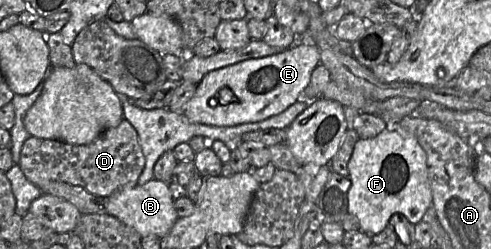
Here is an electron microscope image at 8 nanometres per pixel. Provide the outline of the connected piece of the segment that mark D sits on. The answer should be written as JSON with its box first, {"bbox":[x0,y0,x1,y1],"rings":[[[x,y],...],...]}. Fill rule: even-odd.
{"bbox":[18,119,145,198],"rings":[[[124,119],[119,126],[106,130],[87,145],[72,145],[31,135],[22,146],[18,165],[37,187],[53,181],[64,182],[105,198],[137,185],[145,167],[145,157],[136,130]]]}

